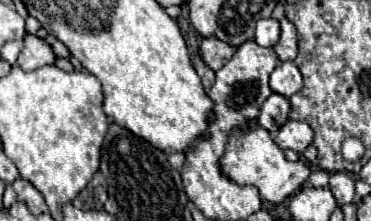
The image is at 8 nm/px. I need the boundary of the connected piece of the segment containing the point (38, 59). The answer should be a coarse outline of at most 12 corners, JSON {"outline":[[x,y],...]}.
{"outline":[[27,34],[17,58],[23,70],[55,62],[53,48],[43,38]]}

